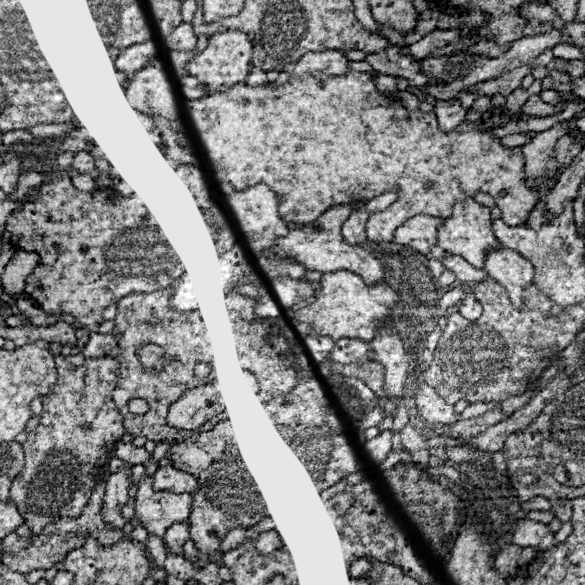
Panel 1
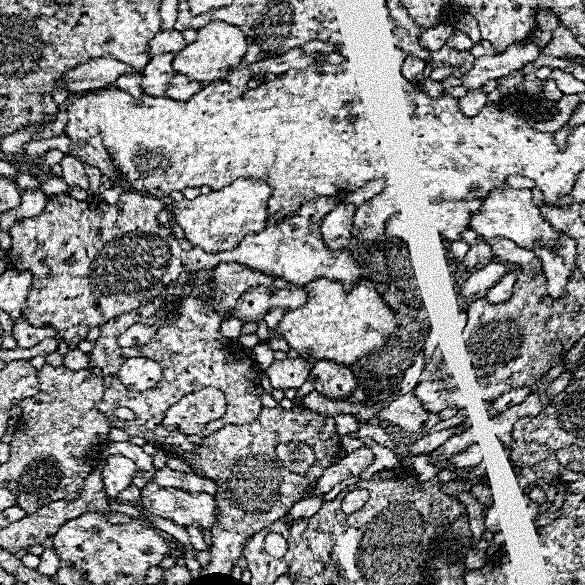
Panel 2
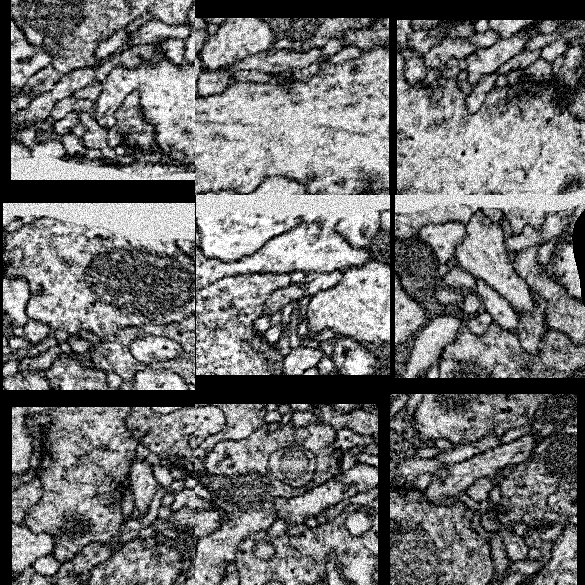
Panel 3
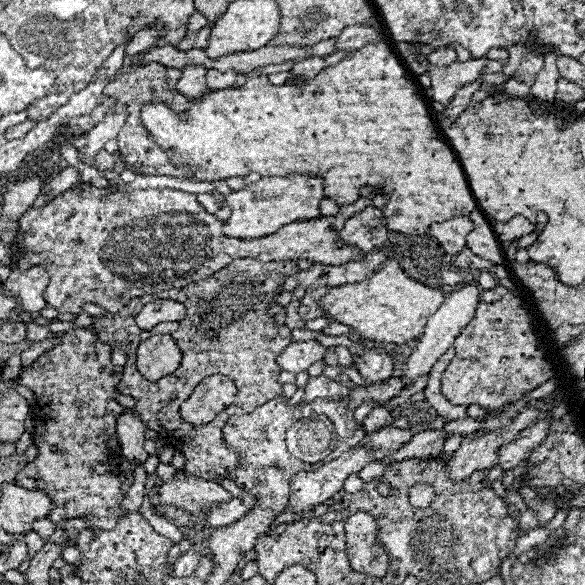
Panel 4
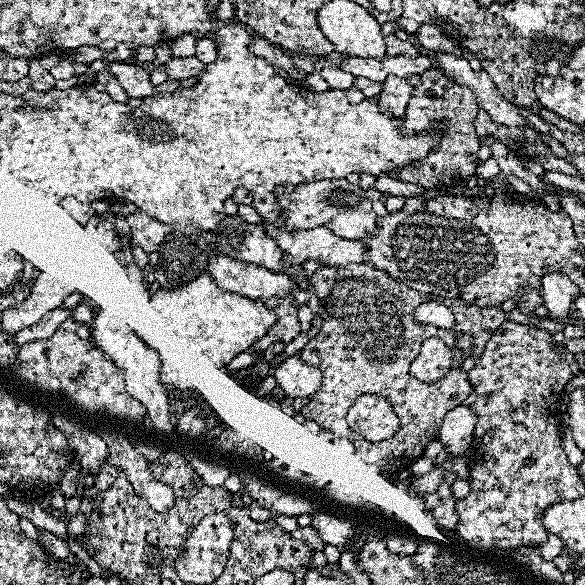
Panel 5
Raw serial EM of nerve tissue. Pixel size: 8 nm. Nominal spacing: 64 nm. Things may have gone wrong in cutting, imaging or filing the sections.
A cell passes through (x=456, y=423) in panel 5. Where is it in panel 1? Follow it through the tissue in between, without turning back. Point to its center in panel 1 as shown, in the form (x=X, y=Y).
(x=118, y=484)

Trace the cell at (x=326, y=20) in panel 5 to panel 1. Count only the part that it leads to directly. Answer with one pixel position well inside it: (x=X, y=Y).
(x=227, y=60)

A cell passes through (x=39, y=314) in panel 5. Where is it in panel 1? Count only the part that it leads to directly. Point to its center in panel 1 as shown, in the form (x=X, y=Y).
(x=468, y=234)

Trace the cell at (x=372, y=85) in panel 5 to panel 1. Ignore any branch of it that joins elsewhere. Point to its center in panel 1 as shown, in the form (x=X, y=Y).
(x=191, y=88)

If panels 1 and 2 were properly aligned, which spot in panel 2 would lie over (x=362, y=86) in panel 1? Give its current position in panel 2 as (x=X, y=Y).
(x=344, y=82)

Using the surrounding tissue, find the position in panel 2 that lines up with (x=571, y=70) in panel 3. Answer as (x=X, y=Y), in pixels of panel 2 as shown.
(x=564, y=84)

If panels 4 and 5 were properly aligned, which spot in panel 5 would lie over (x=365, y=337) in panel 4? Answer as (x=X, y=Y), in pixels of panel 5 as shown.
(x=234, y=362)

